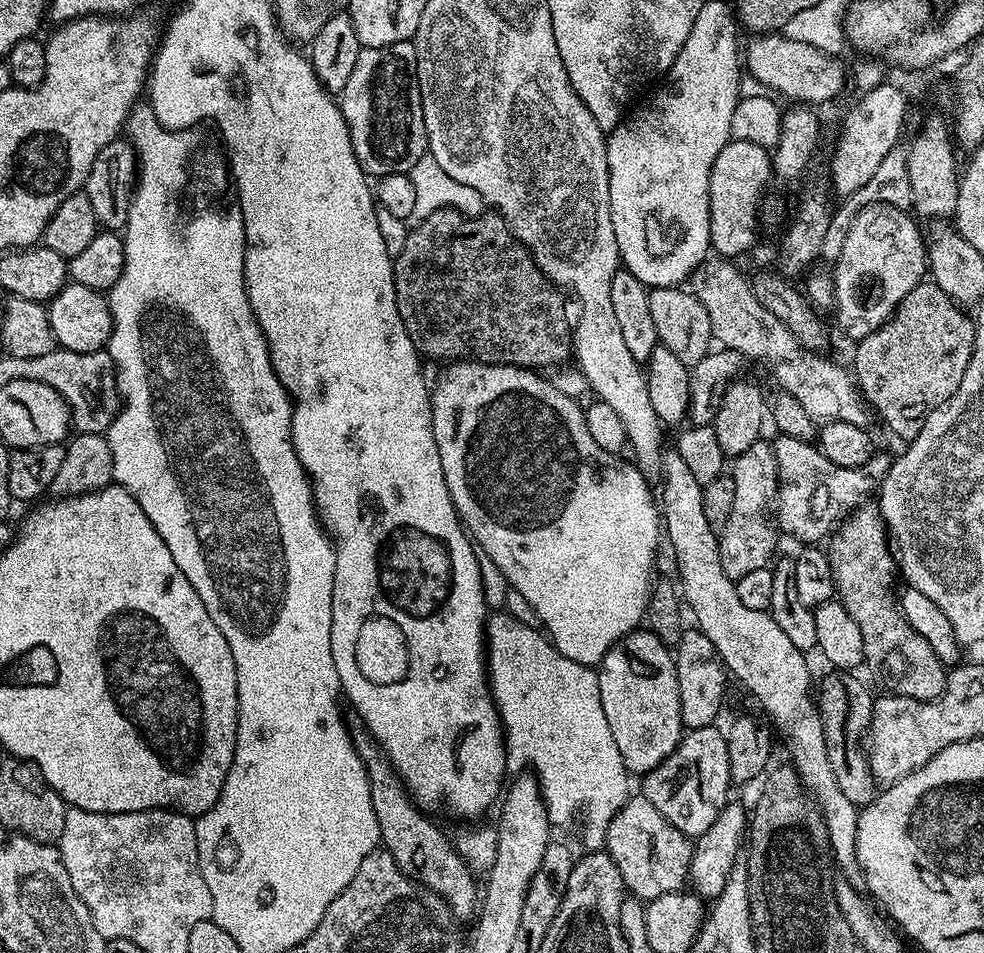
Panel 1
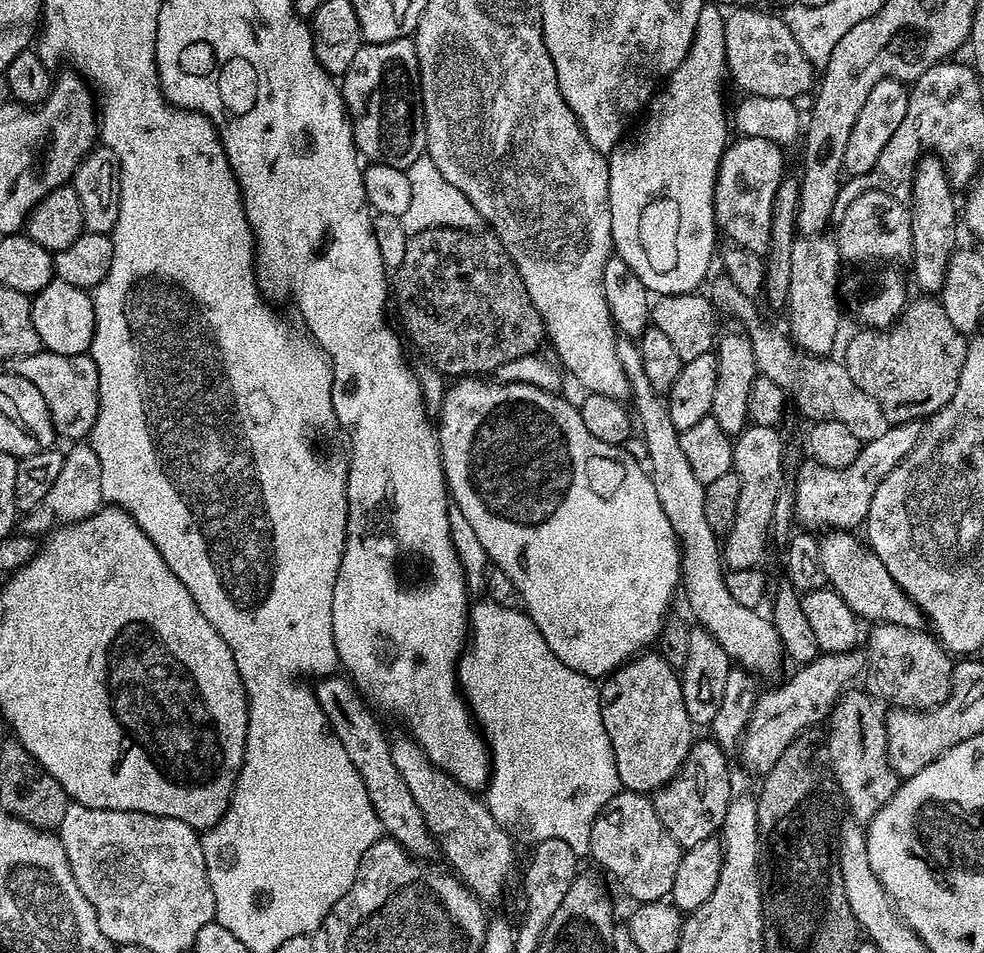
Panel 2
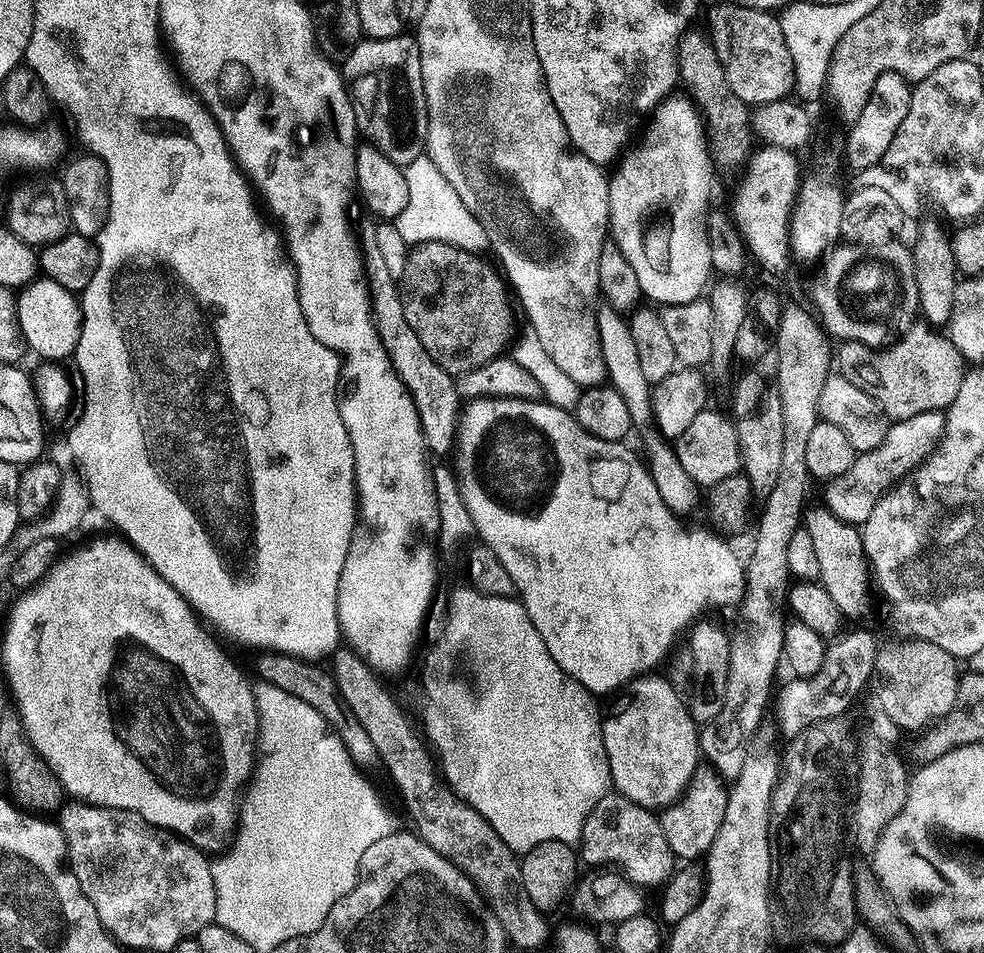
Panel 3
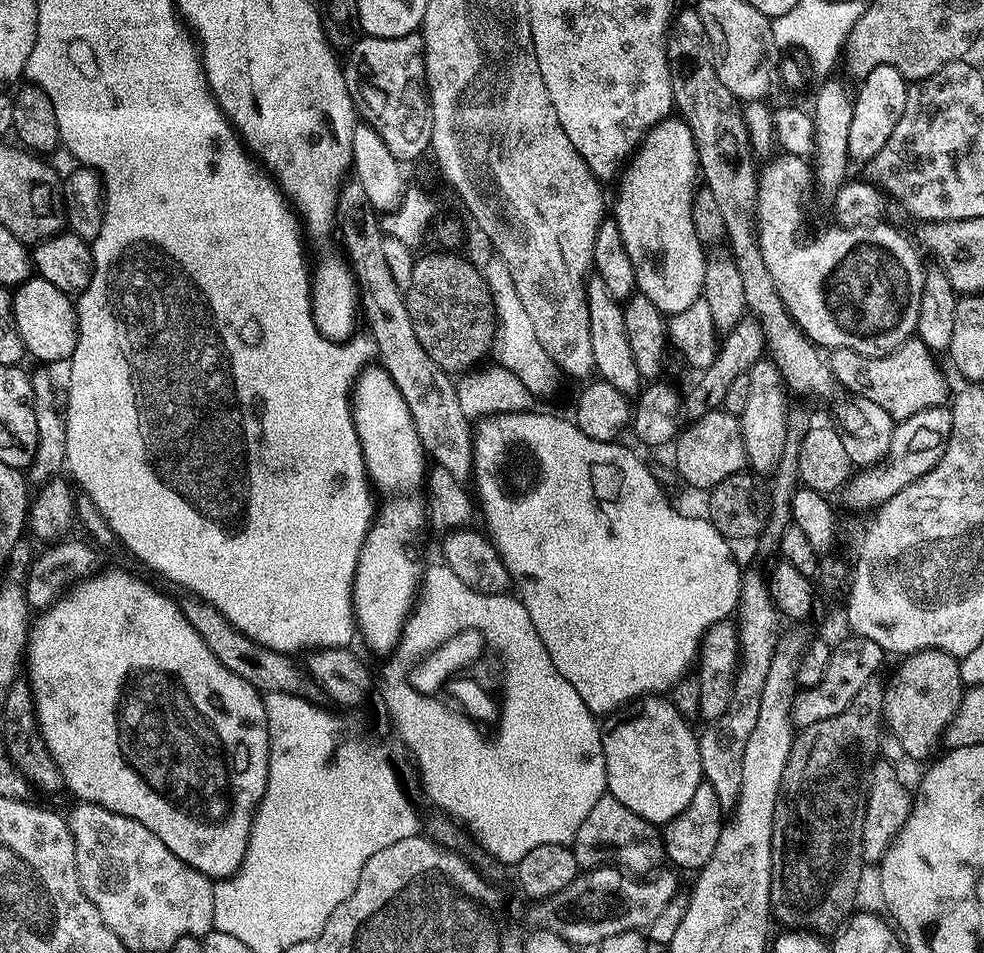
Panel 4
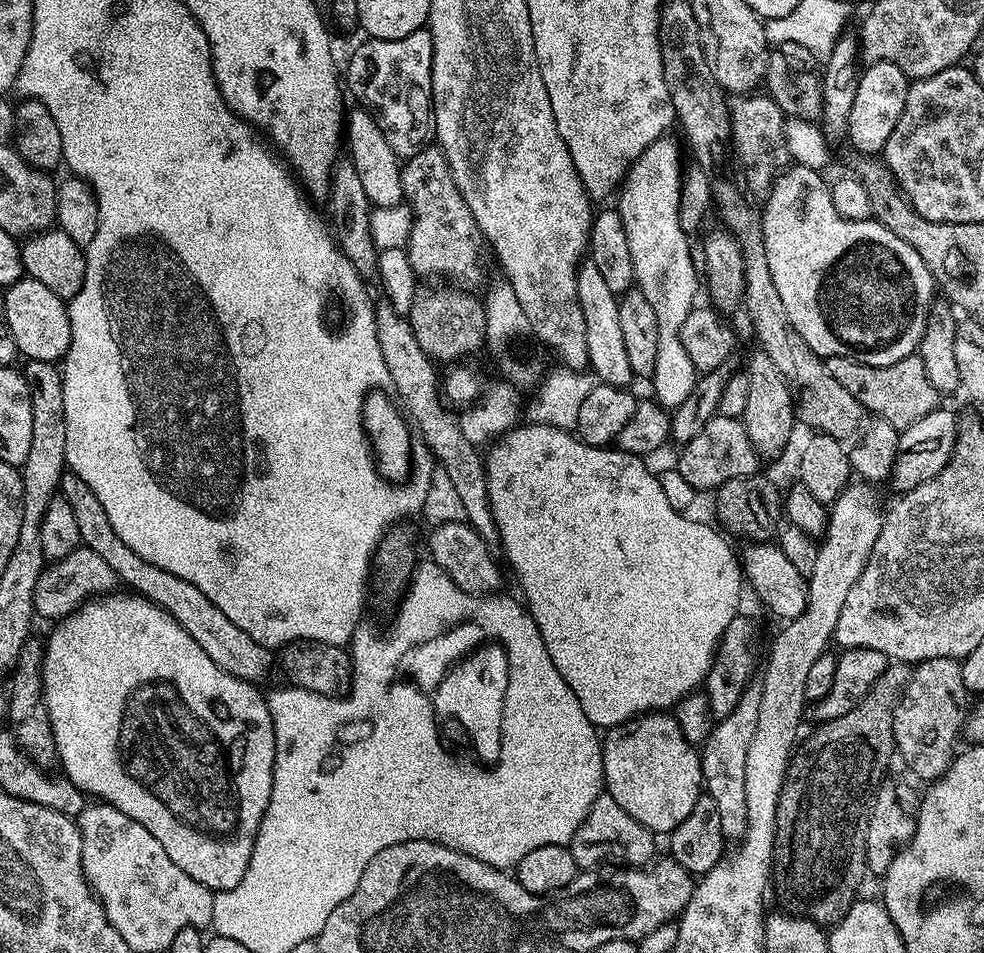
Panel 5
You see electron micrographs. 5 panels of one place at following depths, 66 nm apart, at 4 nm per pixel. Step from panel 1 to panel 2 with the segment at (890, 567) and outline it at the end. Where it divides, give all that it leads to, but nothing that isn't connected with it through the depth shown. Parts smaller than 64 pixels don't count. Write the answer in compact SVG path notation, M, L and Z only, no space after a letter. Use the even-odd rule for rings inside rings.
M887 622L873 623L871 628L872 633L866 636L866 664L869 669L872 667L871 687L885 701L888 699L889 705L927 710L946 702L952 692L954 660L931 631Z

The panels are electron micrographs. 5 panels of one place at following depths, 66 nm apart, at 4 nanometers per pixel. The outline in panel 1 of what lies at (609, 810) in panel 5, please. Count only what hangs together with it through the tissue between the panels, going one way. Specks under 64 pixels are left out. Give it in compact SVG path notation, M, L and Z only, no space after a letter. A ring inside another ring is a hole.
M642 794L633 795L616 811L604 835L603 847L614 866L618 866L618 874L622 874L625 889L641 902L662 898L662 894L681 891L689 883L688 871L692 865L693 841L684 836L682 830L670 826L670 822L666 822L666 818L662 818L662 814L658 814L658 810L654 810L654 806L650 806L650 802Z

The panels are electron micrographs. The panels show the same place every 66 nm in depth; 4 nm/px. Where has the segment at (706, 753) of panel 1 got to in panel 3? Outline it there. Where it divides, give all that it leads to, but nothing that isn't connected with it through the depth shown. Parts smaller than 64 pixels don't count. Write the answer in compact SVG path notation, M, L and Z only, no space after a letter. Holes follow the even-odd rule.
M698 763L684 787L683 795L664 808L658 816L662 834L666 834L666 842L673 857L680 859L681 856L684 859L681 861L694 862L698 856L707 854L718 834L718 826L722 826L722 814L726 814L727 801L728 788L724 777L711 764Z

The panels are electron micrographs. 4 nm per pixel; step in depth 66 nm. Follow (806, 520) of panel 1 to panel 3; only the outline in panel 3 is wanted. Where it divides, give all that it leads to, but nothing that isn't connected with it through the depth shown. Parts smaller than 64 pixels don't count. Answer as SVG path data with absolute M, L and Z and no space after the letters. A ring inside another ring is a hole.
M943 411L914 414L914 418L906 418L889 423L886 438L874 450L857 455L854 466L846 470L846 474L834 477L823 485L823 507L834 513L842 522L862 526L866 518L870 518L870 510L883 497L889 488L904 479L932 453L936 443L944 435Z

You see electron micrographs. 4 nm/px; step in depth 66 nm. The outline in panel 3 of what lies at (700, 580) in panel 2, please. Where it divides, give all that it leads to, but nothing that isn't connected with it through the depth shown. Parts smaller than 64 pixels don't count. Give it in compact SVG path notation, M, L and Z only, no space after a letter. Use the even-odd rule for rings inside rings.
M600 306L596 310L596 325L602 346L602 356L608 370L607 383L614 390L618 390L618 394L622 394L622 399L630 410L633 429L637 433L640 431L640 436L644 439L644 448L648 451L646 467L648 473L654 478L654 486L658 486L658 494L662 494L662 502L666 502L668 509L677 514L694 511L696 499L699 496L701 499L702 496L701 489L694 482L694 478L690 478L690 474L686 474L682 462L678 462L675 447L669 443L664 433L656 426L656 419L652 416L653 385L648 384L646 377L642 375L642 369L638 362L638 349L634 346L634 338L630 335L628 320L612 308Z

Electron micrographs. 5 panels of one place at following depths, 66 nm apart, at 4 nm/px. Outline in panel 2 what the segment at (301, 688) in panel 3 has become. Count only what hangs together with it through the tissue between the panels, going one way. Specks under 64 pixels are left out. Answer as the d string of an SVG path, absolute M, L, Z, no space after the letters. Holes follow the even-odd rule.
M347 675L321 676L315 681L314 691L327 727L338 738L342 750L346 750L354 770L358 770L366 786L370 806L378 818L383 835L398 842L417 860L431 861L431 856L436 856L438 852L436 840L426 826L426 818L422 818L422 810L418 810L418 802L414 802L414 794L410 794L410 786L406 786L406 778L402 778L402 770L394 766L390 736L376 721L377 713L369 707L360 689Z

